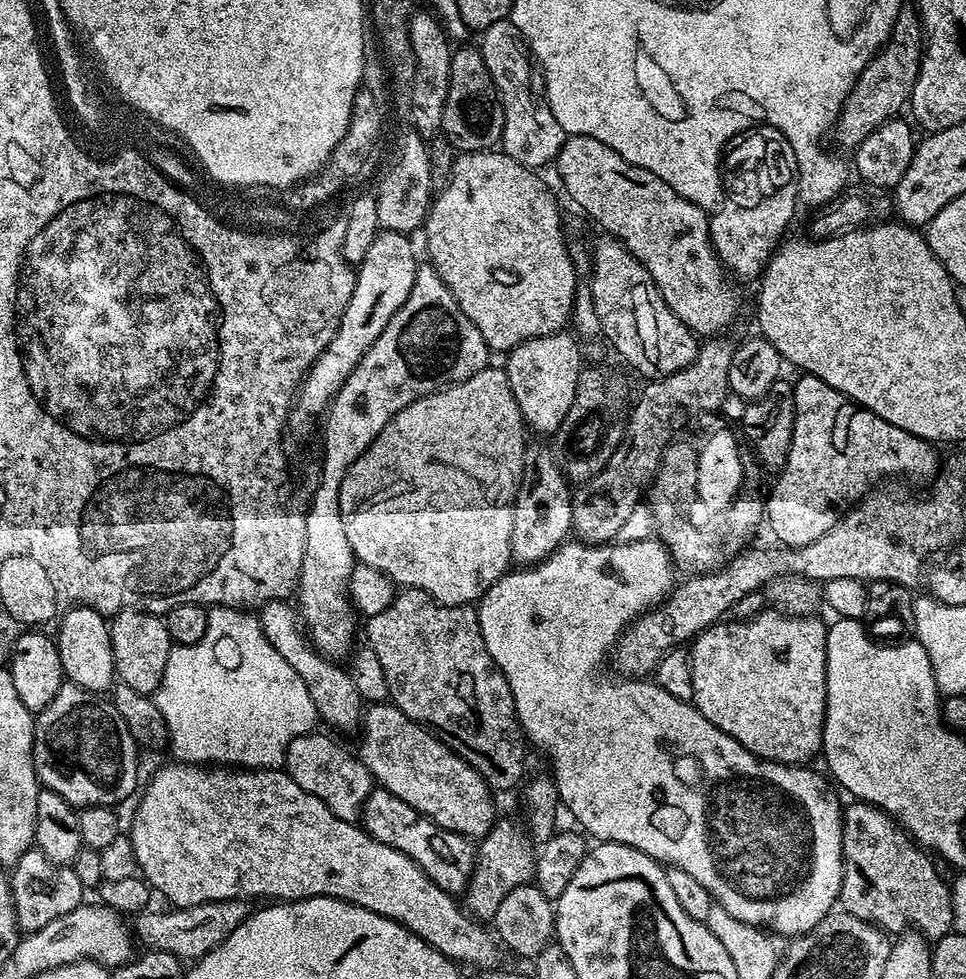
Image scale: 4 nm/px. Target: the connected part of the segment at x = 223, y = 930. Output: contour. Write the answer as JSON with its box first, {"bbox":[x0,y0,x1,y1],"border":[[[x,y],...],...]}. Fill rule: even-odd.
{"bbox":[134,900,250,962],"border":[[[215,900],[189,908],[173,907],[172,912],[152,912],[145,910],[135,917],[134,936],[140,940],[148,950],[169,952],[180,957],[184,962],[195,962],[214,950],[227,936],[250,914],[249,901],[242,900]]]}

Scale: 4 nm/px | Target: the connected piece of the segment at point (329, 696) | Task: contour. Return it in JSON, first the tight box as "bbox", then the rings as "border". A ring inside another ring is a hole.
{"bbox":[258,600,362,732],"border":[[[271,600],[269,604],[259,609],[258,619],[262,630],[266,634],[266,642],[294,666],[294,674],[306,682],[306,690],[310,690],[310,702],[314,702],[317,717],[336,728],[348,732],[352,727],[359,725],[362,720],[362,701],[358,689],[354,686],[354,678],[347,667],[339,668],[335,659],[323,656],[317,652],[307,631],[302,627],[301,617],[291,603],[283,600]]]}

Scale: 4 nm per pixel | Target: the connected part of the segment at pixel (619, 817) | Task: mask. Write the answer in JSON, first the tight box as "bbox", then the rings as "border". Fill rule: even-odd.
{"bbox":[478,539,844,938],"border":[[[659,539],[635,541],[633,544],[619,542],[607,546],[585,544],[583,542],[565,542],[545,560],[538,564],[509,571],[495,580],[478,601],[480,629],[490,650],[490,658],[502,670],[510,686],[510,694],[516,703],[516,716],[520,720],[520,730],[527,743],[541,748],[552,763],[550,775],[556,781],[561,805],[600,842],[625,844],[646,853],[651,860],[668,868],[686,870],[696,881],[702,882],[719,907],[725,908],[734,918],[750,926],[767,930],[777,937],[795,938],[803,932],[814,930],[837,907],[844,873],[844,855],[842,854],[842,804],[836,801],[834,793],[828,789],[829,781],[811,772],[811,767],[794,764],[778,764],[775,760],[763,760],[746,750],[732,736],[728,736],[718,726],[714,726],[696,709],[696,705],[666,694],[660,685],[648,678],[617,678],[611,671],[604,669],[604,660],[609,659],[615,649],[621,632],[638,616],[643,616],[650,608],[655,608],[668,599],[674,588],[674,565],[667,548]]]}

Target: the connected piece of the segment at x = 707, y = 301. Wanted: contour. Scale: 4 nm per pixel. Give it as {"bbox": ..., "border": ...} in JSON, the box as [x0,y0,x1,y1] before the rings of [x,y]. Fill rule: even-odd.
{"bbox":[555,136,740,338],"border":[[[568,136],[560,153],[556,155],[555,168],[569,198],[582,211],[589,212],[604,227],[601,229],[607,235],[621,240],[628,253],[642,262],[670,310],[691,332],[700,338],[712,338],[735,322],[736,311],[740,308],[740,296],[731,284],[733,281],[724,280],[726,269],[712,245],[708,225],[710,216],[705,209],[694,206],[692,201],[682,198],[670,185],[662,182],[662,178],[637,164],[631,164],[629,160],[622,158],[622,154],[610,150],[610,146],[598,142],[598,138]]]}

